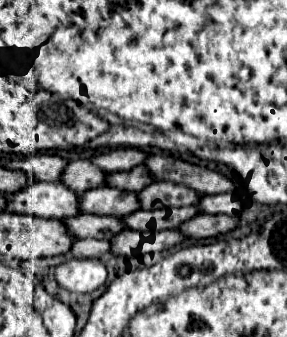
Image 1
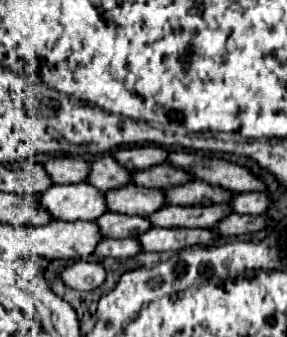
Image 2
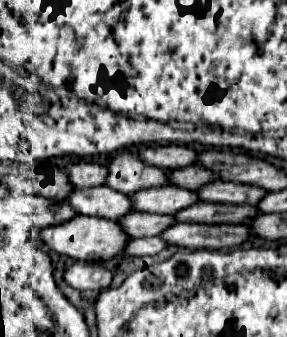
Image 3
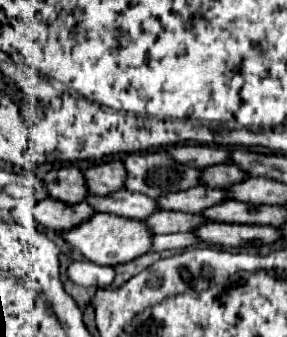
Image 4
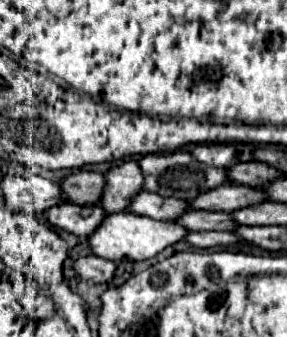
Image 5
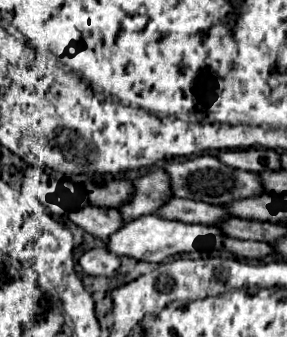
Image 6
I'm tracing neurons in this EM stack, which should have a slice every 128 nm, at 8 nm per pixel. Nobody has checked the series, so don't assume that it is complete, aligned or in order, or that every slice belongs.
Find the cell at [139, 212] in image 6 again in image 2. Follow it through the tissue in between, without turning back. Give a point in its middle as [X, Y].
[64, 172]

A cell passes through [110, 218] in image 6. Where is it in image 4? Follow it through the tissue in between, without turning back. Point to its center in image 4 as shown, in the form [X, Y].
[52, 214]

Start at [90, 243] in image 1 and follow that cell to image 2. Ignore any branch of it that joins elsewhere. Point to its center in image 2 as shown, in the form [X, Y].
[109, 248]

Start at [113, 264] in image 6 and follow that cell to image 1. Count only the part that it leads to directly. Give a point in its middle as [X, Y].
[81, 276]

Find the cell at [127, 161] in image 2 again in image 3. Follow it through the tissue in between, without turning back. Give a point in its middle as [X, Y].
[178, 157]

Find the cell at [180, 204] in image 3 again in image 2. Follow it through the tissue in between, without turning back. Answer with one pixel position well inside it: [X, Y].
[132, 201]

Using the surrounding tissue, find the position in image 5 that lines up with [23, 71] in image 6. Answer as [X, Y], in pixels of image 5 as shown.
[11, 76]

